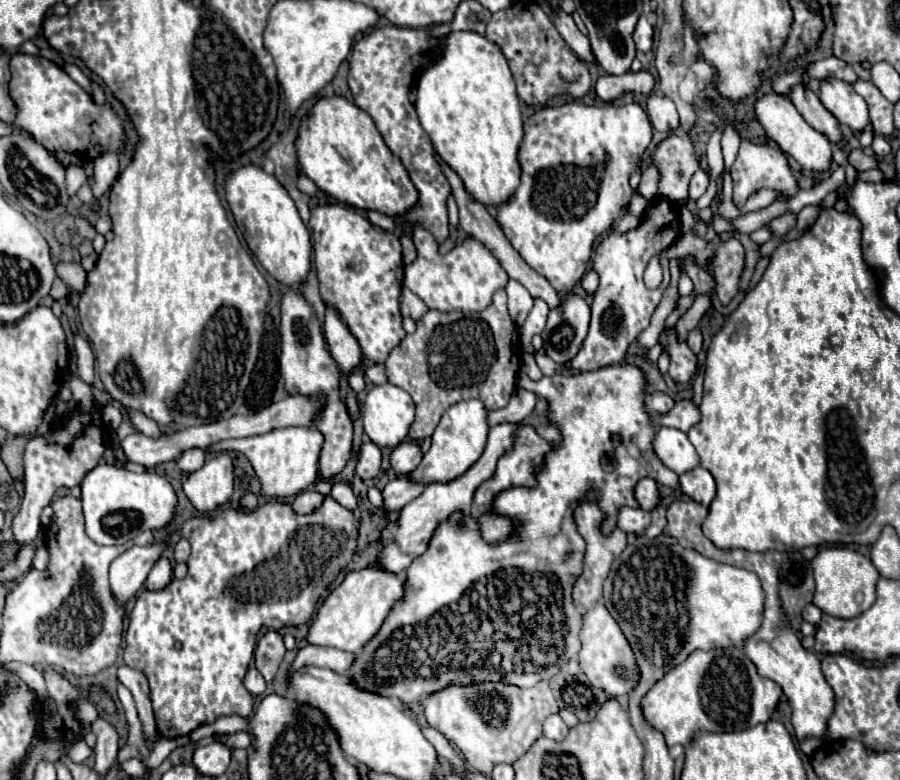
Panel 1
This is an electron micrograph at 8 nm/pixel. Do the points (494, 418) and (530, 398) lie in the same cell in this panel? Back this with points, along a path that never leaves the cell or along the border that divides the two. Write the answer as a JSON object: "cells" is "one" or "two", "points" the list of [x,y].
{"cells":"one","points":[[527,405]]}

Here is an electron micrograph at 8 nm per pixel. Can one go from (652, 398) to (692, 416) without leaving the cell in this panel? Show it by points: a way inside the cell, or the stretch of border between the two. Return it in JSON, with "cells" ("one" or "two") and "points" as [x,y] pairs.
{"cells":"two","points":[[652,414],[656,413],[660,416],[667,416],[667,413],[670,413],[670,410],[674,409],[677,400]]}

